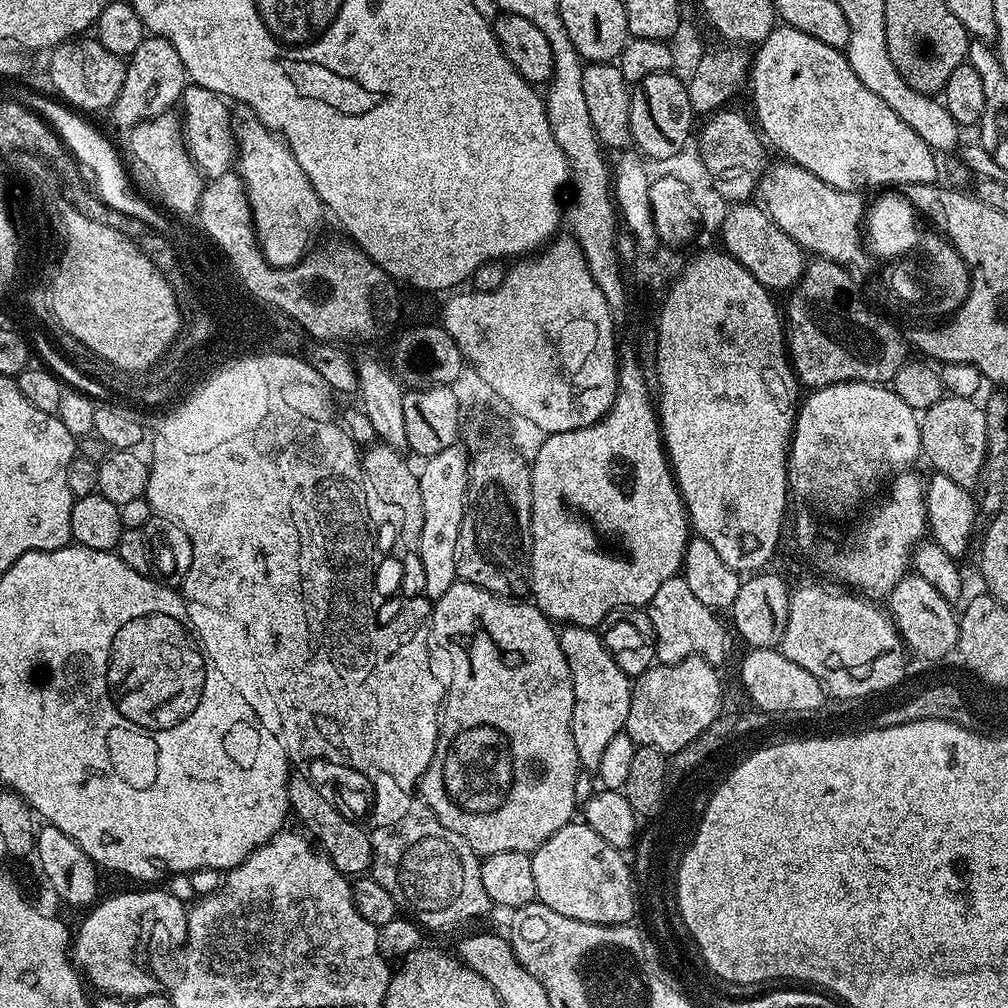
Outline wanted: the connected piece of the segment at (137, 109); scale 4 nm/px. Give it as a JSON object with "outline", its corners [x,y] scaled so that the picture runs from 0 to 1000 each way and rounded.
{"outline":[[[144,35],[143,40],[125,60],[125,77],[121,81],[118,97],[109,108],[111,119],[119,127],[130,129],[142,119],[148,119],[161,112],[174,108],[185,84],[188,82],[187,70],[177,58],[177,50],[160,36]]]}

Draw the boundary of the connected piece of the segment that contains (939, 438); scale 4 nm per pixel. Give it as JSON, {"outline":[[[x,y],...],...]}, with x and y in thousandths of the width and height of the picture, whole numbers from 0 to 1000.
{"outline":[[[938,391],[927,403],[916,406],[913,417],[913,442],[928,467],[940,471],[952,483],[967,485],[979,454],[979,431],[976,406],[967,396]]]}

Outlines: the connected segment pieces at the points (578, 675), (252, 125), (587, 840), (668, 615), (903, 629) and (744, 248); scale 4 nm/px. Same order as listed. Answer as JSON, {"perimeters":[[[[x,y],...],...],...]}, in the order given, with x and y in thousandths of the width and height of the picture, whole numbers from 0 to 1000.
{"perimeters":[[[[561,619],[554,630],[569,677],[569,708],[565,712],[569,744],[573,744],[576,763],[590,764],[609,728],[621,723],[628,676],[619,668],[617,661],[613,661],[607,647],[601,645],[598,630],[591,623]]],[[[243,113],[232,123],[234,132],[233,170],[237,171],[246,189],[246,204],[250,208],[250,224],[254,228],[254,241],[259,255],[271,267],[289,268],[307,253],[311,245],[310,233],[323,215],[323,207],[304,177],[296,157],[286,147],[281,135],[269,131],[257,116]]],[[[568,815],[558,819],[558,823],[554,823],[542,835],[538,835],[538,839],[527,846],[528,862],[530,863],[530,883],[532,884],[532,893],[535,896],[546,899],[546,903],[554,903],[554,907],[562,907],[562,911],[569,911],[573,915],[585,915],[586,917],[621,917],[628,911],[631,905],[631,889],[633,893],[633,885],[629,880],[629,866],[625,860],[624,854],[619,854],[620,846],[614,841],[605,839],[605,835],[601,835],[601,831],[595,830],[589,822],[578,815]]],[[[672,569],[657,577],[649,593],[642,599],[641,606],[645,617],[649,617],[651,653],[654,658],[668,659],[686,651],[695,651],[705,659],[717,660],[717,655],[726,643],[727,632],[724,630],[723,620],[718,620],[707,604],[696,601],[696,597],[688,593],[688,588],[685,586],[685,581],[681,581],[678,570]]],[[[898,569],[893,576],[886,581],[884,587],[879,592],[881,598],[880,606],[883,614],[889,620],[893,634],[897,636],[902,644],[905,643],[913,651],[918,651],[921,655],[933,655],[936,651],[940,651],[949,646],[950,637],[950,614],[949,604],[919,573],[908,569]]],[[[727,201],[718,214],[712,234],[718,237],[717,249],[728,255],[740,268],[744,268],[744,272],[748,272],[757,286],[782,288],[798,273],[800,256],[797,247],[762,215],[753,201]]]]}

